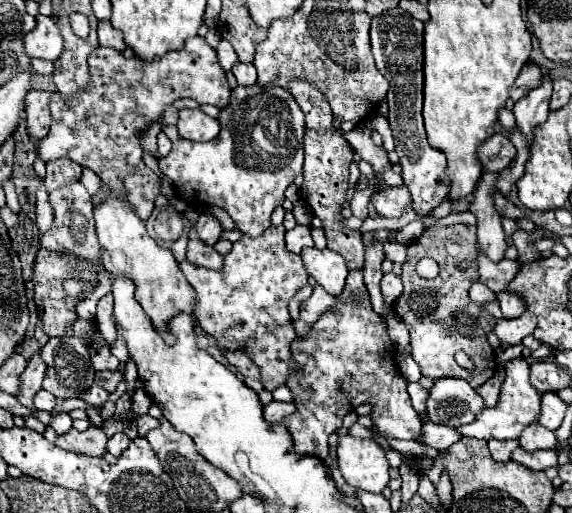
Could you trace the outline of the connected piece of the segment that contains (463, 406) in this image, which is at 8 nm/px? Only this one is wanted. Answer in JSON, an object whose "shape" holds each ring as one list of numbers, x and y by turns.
{"shape":[[439,378,433,388,429,388,427,416,433,424,463,426,473,422,473,418,485,408,481,396,469,386,467,380,459,378]]}

